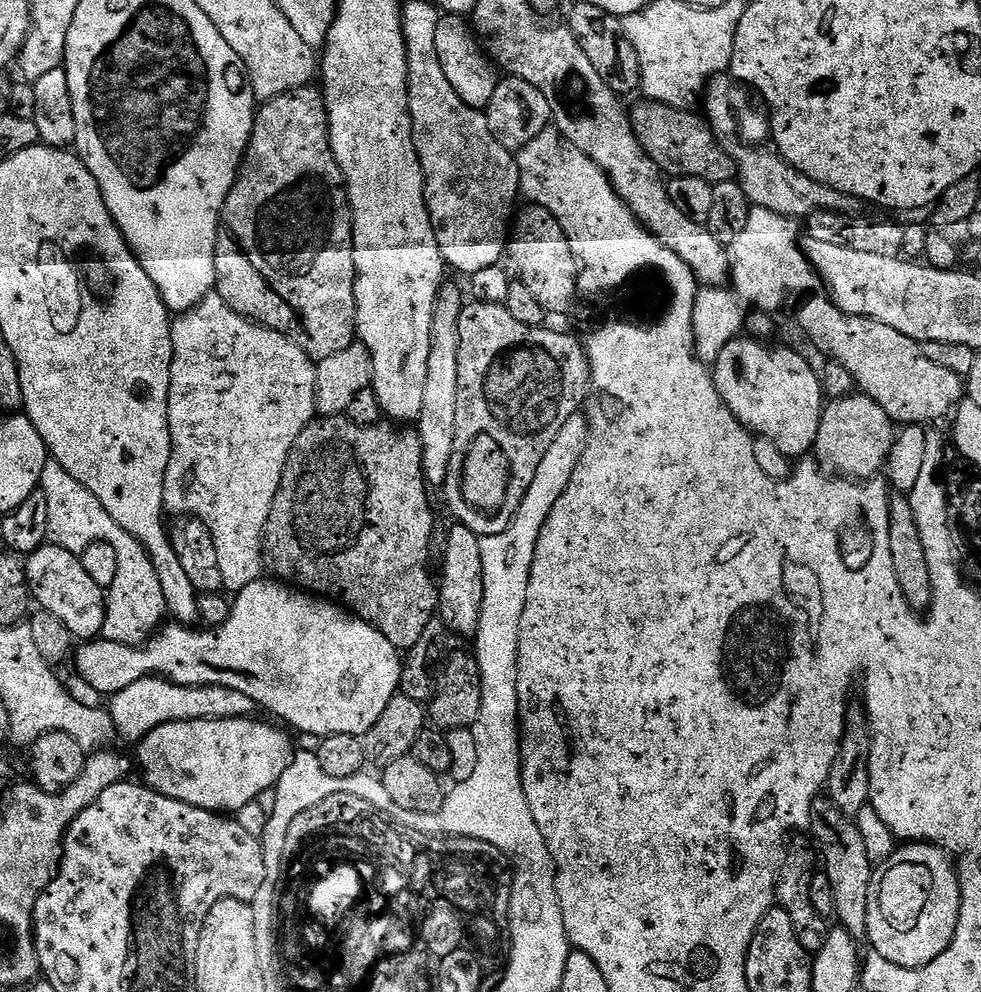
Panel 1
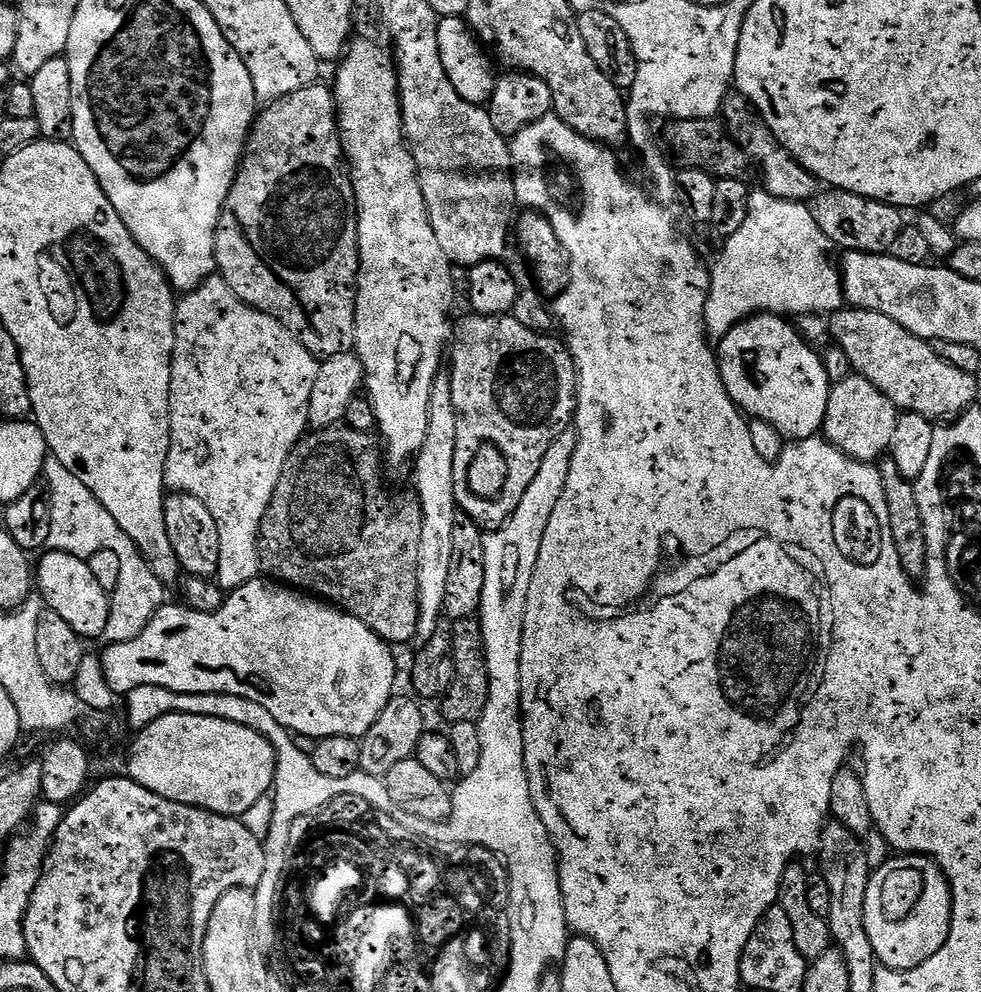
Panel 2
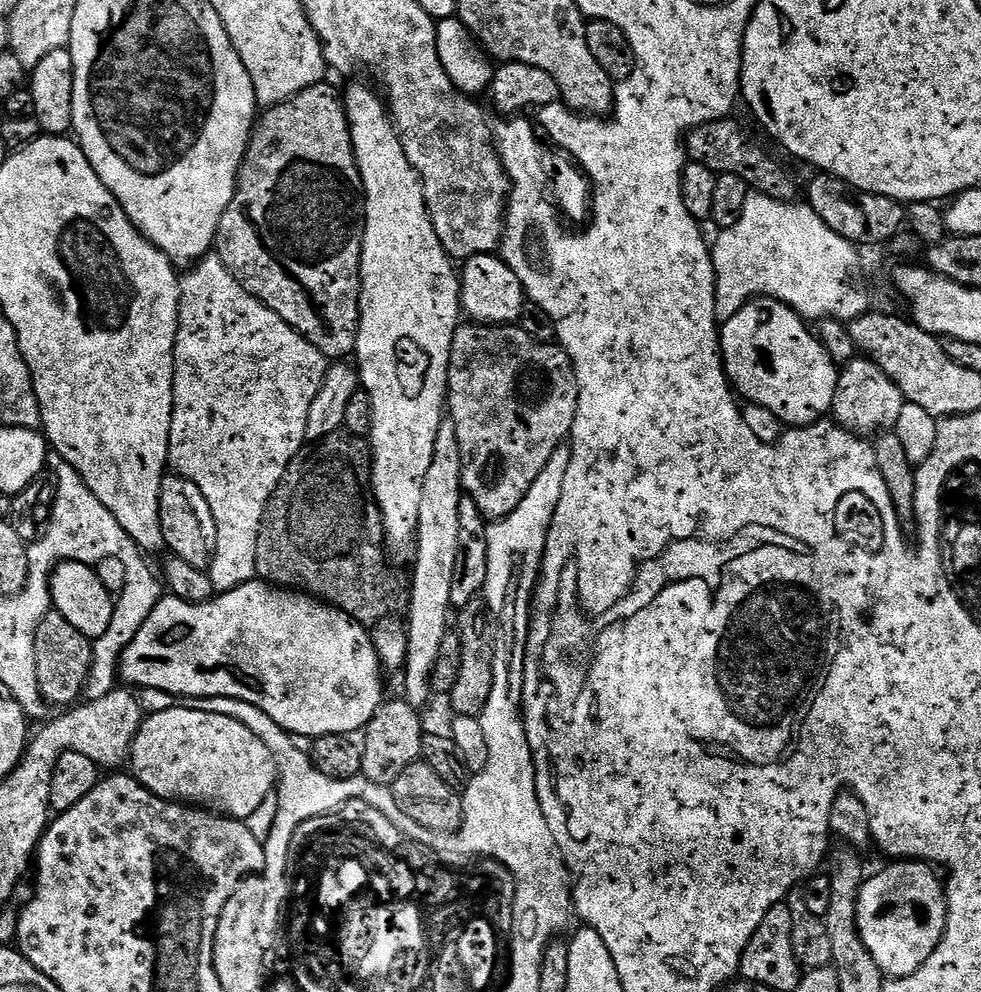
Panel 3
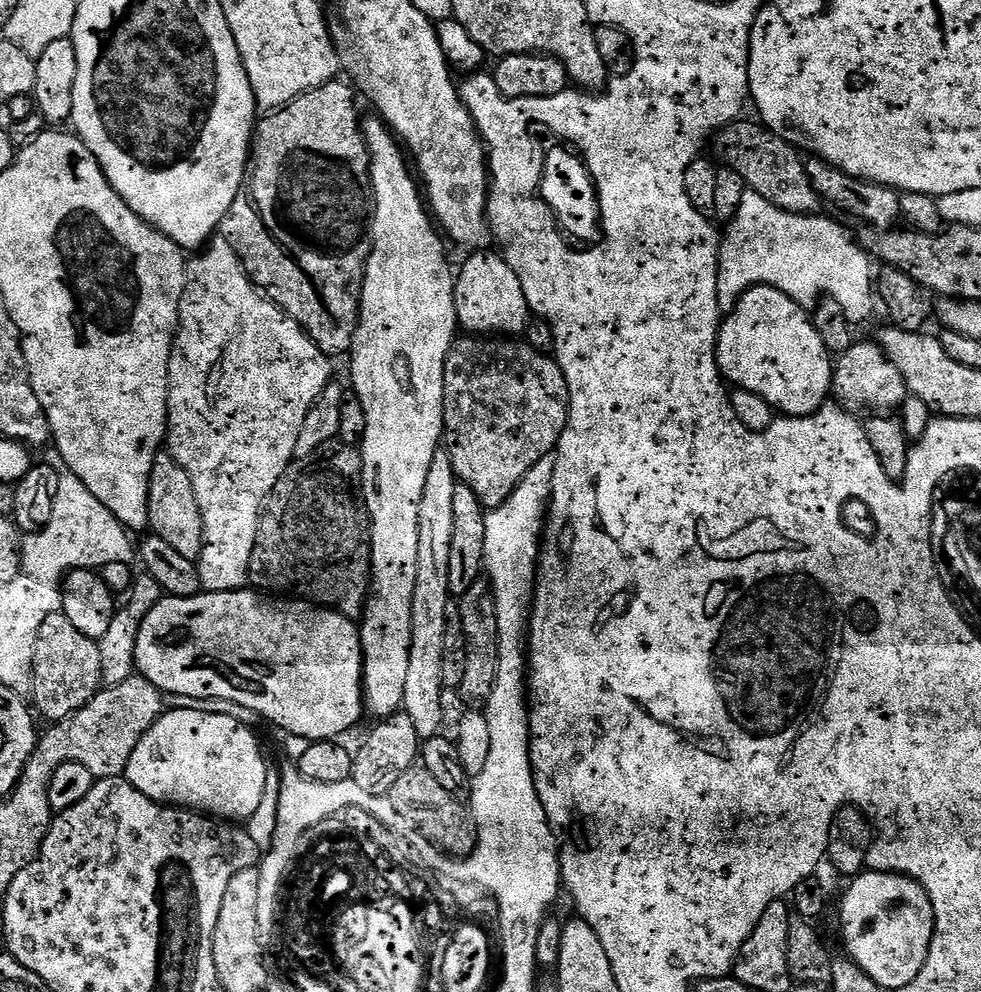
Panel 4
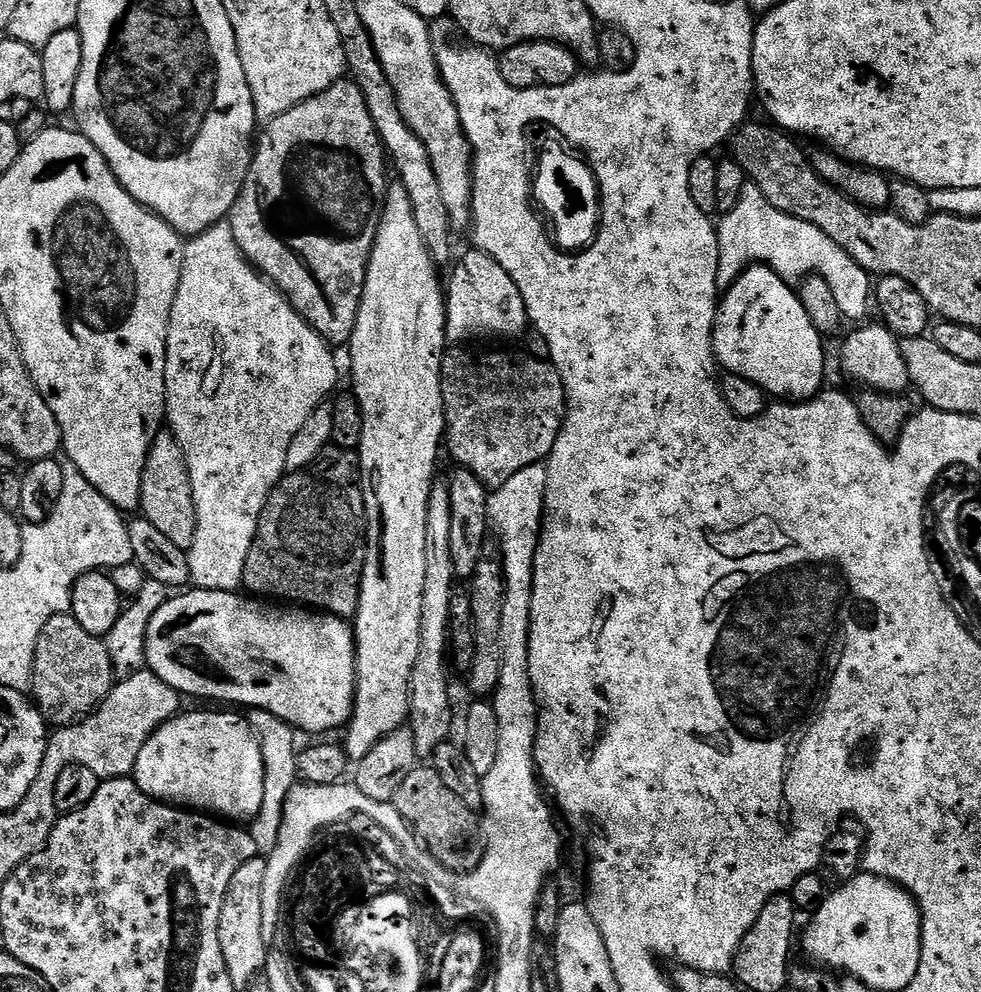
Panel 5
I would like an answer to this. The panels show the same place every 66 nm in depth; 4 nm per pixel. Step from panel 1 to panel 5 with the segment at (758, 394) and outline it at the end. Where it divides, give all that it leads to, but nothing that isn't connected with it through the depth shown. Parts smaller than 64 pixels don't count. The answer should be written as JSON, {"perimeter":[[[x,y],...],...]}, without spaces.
{"perimeter":[[[754,264],[747,268],[719,301],[716,329],[712,332],[712,349],[717,365],[725,373],[754,382],[754,386],[758,386],[769,397],[779,398],[784,402],[799,402],[811,400],[817,395],[825,387],[824,344],[825,337],[815,329],[809,314],[803,308],[797,289],[767,264]]]}

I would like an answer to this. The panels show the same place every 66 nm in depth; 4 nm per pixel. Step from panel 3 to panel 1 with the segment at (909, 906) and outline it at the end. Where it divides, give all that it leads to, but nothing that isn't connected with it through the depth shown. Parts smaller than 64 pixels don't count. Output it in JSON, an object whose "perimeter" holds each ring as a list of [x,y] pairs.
{"perimeter":[[[908,842],[893,854],[884,868],[884,873],[875,877],[868,907],[867,943],[872,943],[872,952],[883,960],[894,962],[903,968],[921,968],[938,954],[948,951],[954,938],[960,917],[960,877],[953,857],[927,842]]]}

